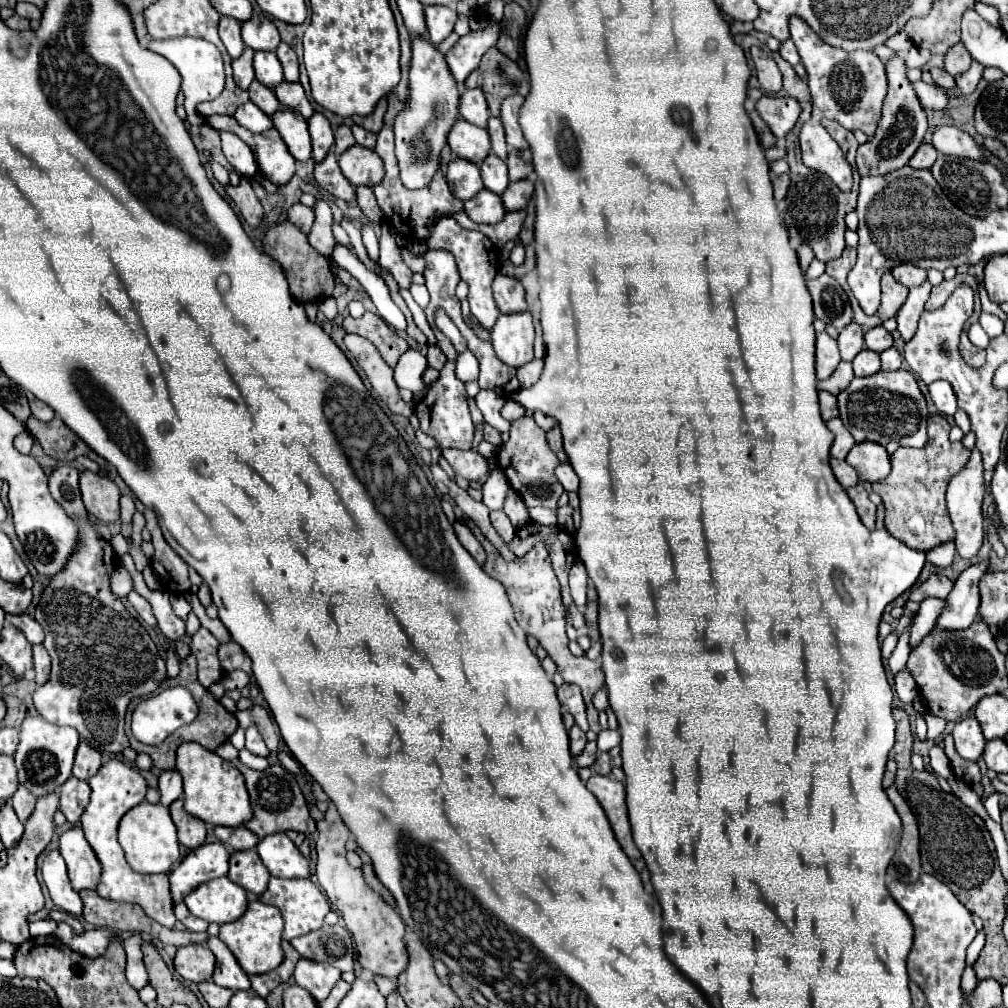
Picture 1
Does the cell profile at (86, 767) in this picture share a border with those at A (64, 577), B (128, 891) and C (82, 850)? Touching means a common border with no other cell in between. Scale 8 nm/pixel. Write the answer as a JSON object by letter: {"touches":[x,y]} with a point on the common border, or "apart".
{"A":{"touches":[92,746]},"B":{"touches":[97,771]},"C":"apart"}

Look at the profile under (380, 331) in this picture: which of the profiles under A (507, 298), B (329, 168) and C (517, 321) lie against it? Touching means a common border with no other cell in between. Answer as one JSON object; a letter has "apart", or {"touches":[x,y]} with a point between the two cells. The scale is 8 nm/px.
{"A":"apart","B":"apart","C":"apart"}

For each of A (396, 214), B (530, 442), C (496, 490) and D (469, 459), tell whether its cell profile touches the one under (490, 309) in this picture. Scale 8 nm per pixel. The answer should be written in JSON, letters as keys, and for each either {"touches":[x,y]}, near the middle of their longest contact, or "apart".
{"A":{"touches":[433,225]},"B":"apart","C":"apart","D":"apart"}

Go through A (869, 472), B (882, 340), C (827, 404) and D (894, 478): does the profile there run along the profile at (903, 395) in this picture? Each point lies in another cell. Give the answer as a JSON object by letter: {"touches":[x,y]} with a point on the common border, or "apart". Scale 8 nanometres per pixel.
{"A":{"touches":[871,441]},"B":"apart","C":{"touches":[837,406]},"D":{"touches":[926,435]}}

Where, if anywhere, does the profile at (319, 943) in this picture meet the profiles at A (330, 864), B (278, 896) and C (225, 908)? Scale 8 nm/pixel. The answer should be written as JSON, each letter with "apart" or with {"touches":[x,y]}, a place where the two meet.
{"A":{"touches":[353,941]},"B":{"touches":[307,933]},"C":"apart"}

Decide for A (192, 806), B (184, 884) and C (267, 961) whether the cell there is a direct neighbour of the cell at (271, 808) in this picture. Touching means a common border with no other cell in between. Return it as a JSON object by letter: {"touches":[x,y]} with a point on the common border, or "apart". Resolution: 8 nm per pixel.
{"A":{"touches":[247,791]},"B":"apart","C":"apart"}

